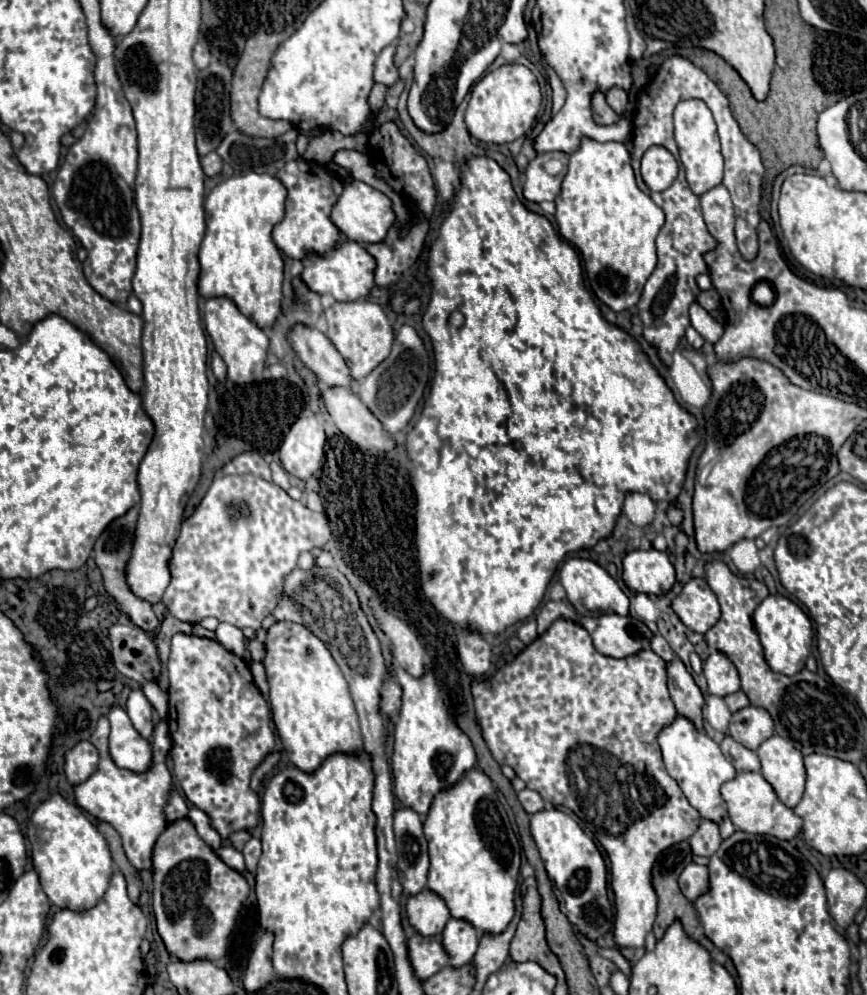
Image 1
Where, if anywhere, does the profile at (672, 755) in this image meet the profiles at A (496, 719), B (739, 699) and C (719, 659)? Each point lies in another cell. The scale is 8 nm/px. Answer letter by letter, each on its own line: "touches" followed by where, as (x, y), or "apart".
A: touches (670, 775)
B: apart
C: apart

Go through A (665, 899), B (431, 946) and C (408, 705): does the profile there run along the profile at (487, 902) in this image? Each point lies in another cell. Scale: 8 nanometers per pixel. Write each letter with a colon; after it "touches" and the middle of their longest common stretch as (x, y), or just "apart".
A: apart
B: apart
C: touches (447, 787)

